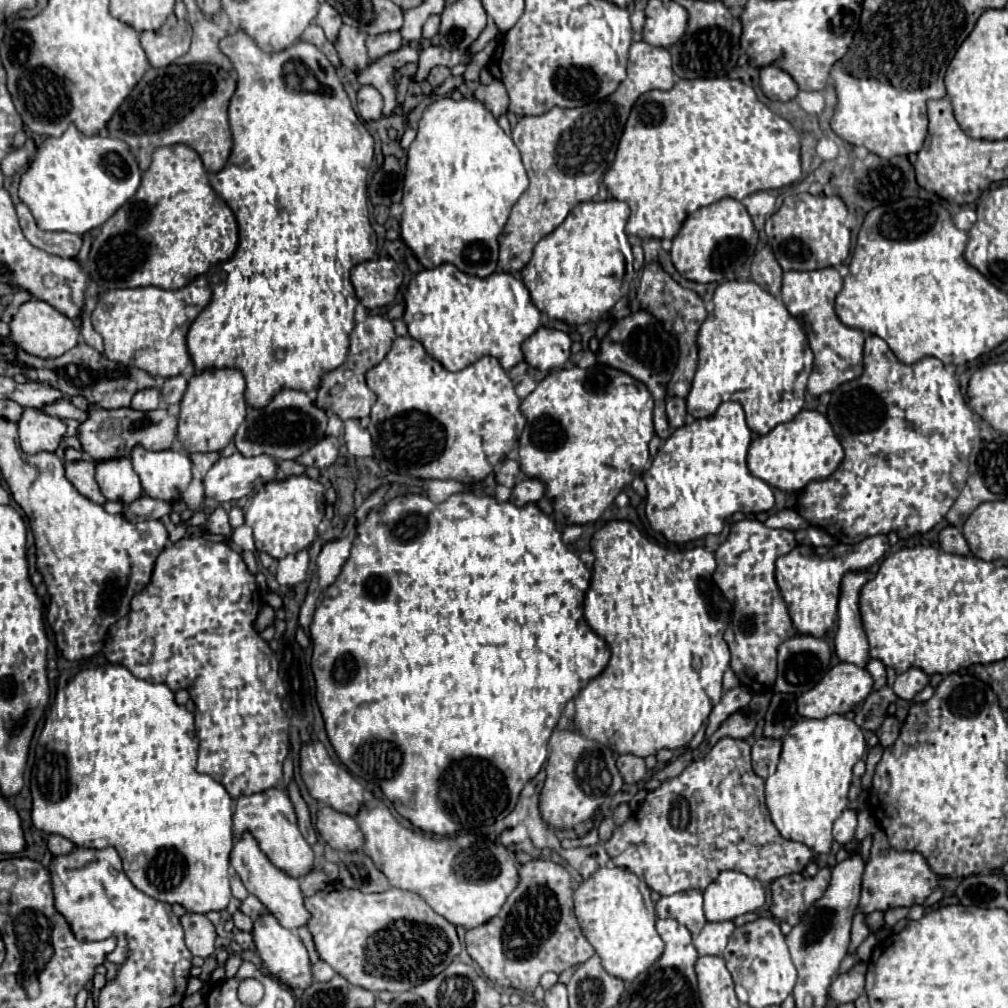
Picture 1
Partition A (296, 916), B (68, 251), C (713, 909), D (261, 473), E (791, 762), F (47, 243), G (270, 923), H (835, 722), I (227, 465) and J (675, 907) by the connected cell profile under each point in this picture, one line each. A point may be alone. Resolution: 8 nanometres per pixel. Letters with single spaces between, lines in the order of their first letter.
A
B F
C
D I
E H
G
J

